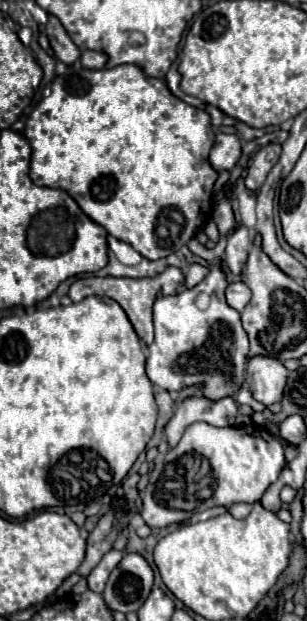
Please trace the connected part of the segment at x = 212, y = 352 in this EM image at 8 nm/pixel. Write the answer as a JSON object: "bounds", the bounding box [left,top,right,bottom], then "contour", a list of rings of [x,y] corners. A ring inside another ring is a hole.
{"bounds":[147,189,249,399],"contour":[[[225,189],[217,193],[217,209],[213,213],[221,239],[213,249],[207,249],[201,245],[197,239],[189,241],[189,249],[205,257],[213,269],[209,275],[195,285],[193,289],[181,291],[177,295],[165,295],[157,297],[153,305],[153,323],[155,323],[155,341],[149,345],[149,355],[147,355],[147,375],[151,383],[167,389],[167,391],[181,391],[185,385],[193,383],[203,383],[203,395],[207,399],[221,399],[227,395],[235,395],[239,391],[239,385],[245,381],[245,367],[247,367],[247,353],[249,353],[249,339],[247,333],[241,327],[239,313],[231,309],[225,301],[225,289],[227,289],[227,279],[219,267],[225,243],[227,243],[227,231],[235,227],[233,211],[231,211],[231,201],[225,199]],[[199,293],[209,295],[209,305],[207,309],[199,309],[195,303],[195,297]]]}

